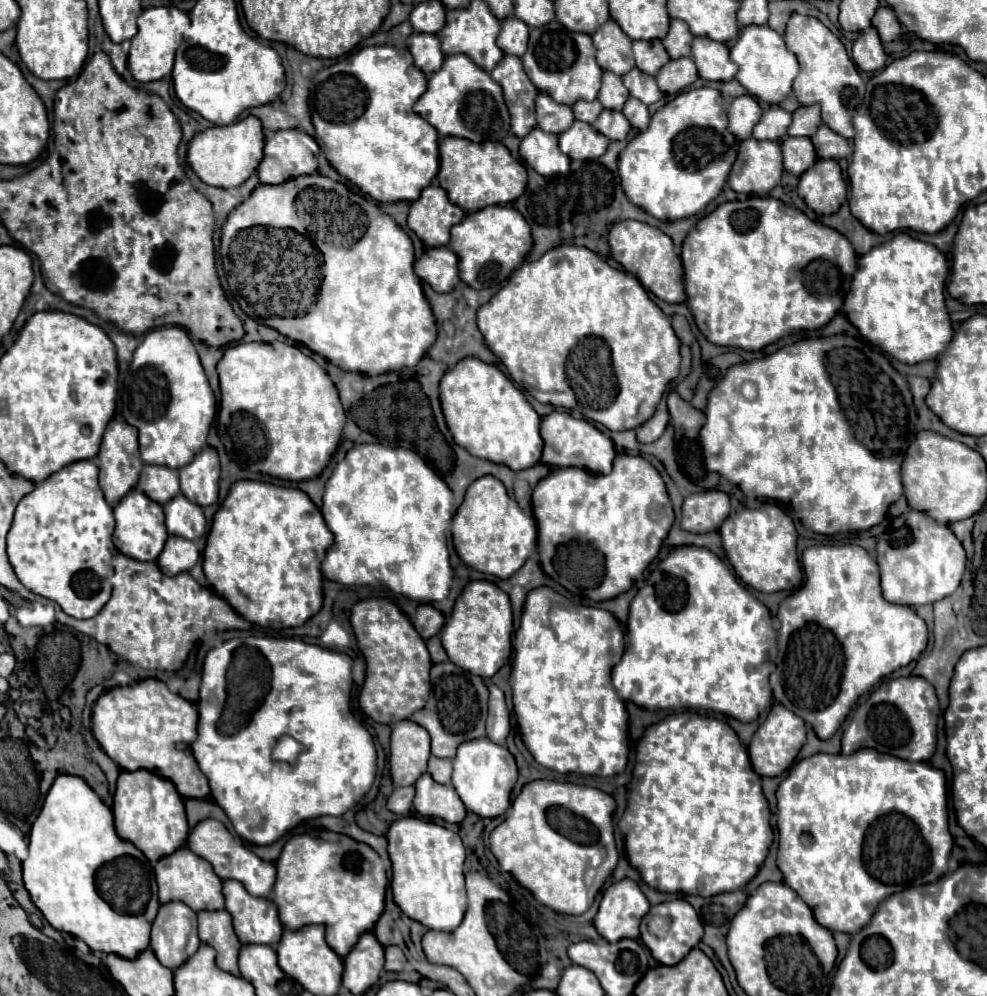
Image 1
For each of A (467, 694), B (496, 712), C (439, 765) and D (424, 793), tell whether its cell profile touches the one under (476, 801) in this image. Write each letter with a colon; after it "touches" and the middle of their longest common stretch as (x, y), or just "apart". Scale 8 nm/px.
A: touches (466, 740)
B: touches (493, 740)
C: touches (451, 771)
D: touches (459, 797)

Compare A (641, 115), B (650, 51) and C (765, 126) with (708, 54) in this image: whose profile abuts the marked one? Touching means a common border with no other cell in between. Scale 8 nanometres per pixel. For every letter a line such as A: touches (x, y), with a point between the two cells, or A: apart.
A: apart
B: apart
C: apart

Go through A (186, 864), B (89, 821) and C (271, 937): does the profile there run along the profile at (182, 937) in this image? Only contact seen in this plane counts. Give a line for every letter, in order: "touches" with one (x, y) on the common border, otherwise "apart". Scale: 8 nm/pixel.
A: touches (181, 902)
B: touches (151, 925)
C: apart

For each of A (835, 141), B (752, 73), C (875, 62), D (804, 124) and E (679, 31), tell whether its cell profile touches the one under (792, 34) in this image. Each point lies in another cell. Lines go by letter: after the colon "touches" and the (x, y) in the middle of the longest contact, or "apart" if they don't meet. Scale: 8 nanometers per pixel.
A: touches (835, 131)
B: touches (796, 59)
C: touches (854, 62)
D: touches (818, 107)
E: apart

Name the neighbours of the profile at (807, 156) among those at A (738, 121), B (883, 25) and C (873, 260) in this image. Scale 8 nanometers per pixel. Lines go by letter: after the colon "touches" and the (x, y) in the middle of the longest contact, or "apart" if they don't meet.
A: apart
B: apart
C: apart

